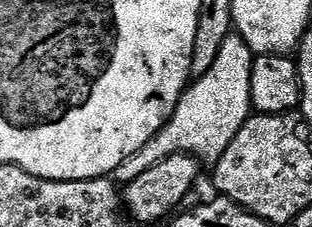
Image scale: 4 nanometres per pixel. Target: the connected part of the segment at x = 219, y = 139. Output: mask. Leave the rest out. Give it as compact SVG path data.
M231 33L228 37L224 37L224 45L220 48L212 69L197 76L189 84L170 120L158 130L152 141L148 141L148 145L144 145L144 149L140 149L140 153L132 153L128 161L124 161L115 169L113 182L125 185L136 181L140 173L148 173L152 165L173 155L189 153L207 165L213 165L220 157L224 157L224 149L232 145L232 137L240 133L240 129L252 114L250 98L254 56L253 49L238 34Z

